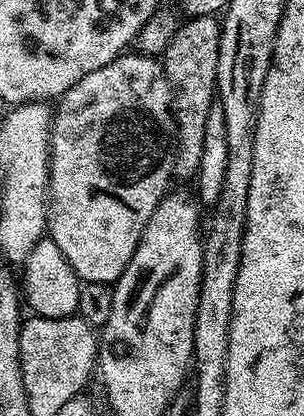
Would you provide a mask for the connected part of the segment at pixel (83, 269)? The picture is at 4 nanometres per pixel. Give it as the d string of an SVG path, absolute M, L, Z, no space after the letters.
M136 52L123 53L115 60L111 60L111 64L103 64L99 72L91 72L91 76L83 76L79 84L75 84L66 94L61 95L55 106L53 131L49 133L49 225L47 234L55 240L55 244L59 244L59 252L67 256L71 268L75 268L82 282L113 284L127 268L131 256L135 256L139 236L143 236L143 228L147 228L147 220L151 220L151 212L155 212L155 208L170 189L174 153L173 90L165 75L164 65L156 57Z

